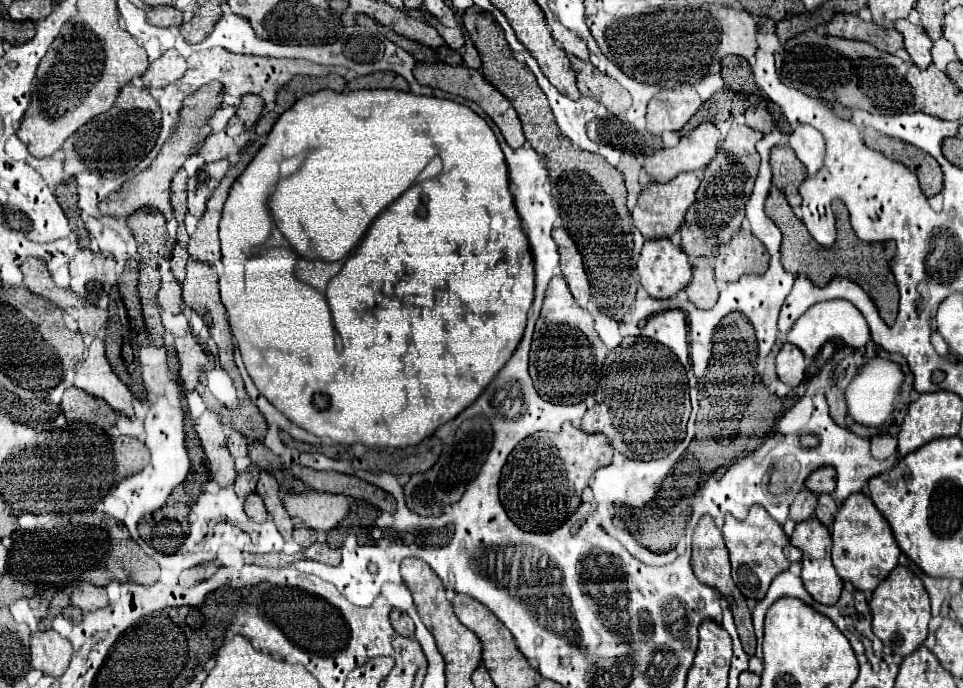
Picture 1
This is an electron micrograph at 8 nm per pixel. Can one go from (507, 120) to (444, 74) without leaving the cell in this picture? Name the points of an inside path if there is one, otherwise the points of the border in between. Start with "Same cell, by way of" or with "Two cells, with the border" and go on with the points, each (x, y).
Same cell, by way of (502, 122), (490, 110)

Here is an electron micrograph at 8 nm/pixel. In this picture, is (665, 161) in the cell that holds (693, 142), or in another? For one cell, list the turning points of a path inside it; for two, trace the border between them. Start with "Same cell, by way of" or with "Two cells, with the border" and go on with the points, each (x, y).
Same cell, by way of (682, 158)

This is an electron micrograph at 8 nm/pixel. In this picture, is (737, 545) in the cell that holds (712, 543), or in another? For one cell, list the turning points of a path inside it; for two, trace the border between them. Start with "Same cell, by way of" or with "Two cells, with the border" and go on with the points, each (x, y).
Two cells, with the border (721, 529), (729, 553), (731, 577), (734, 585), (738, 587), (740, 593), (746, 599)

